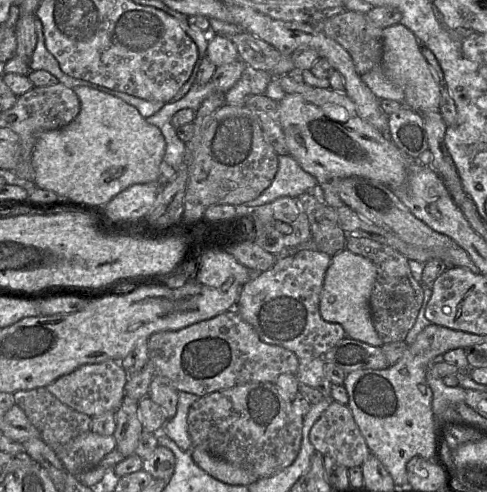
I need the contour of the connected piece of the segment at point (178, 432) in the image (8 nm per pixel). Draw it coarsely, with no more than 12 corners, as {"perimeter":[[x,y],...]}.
{"perimeter":[[179,391],[177,412],[161,433],[185,452],[193,447],[188,412],[199,396]]}

